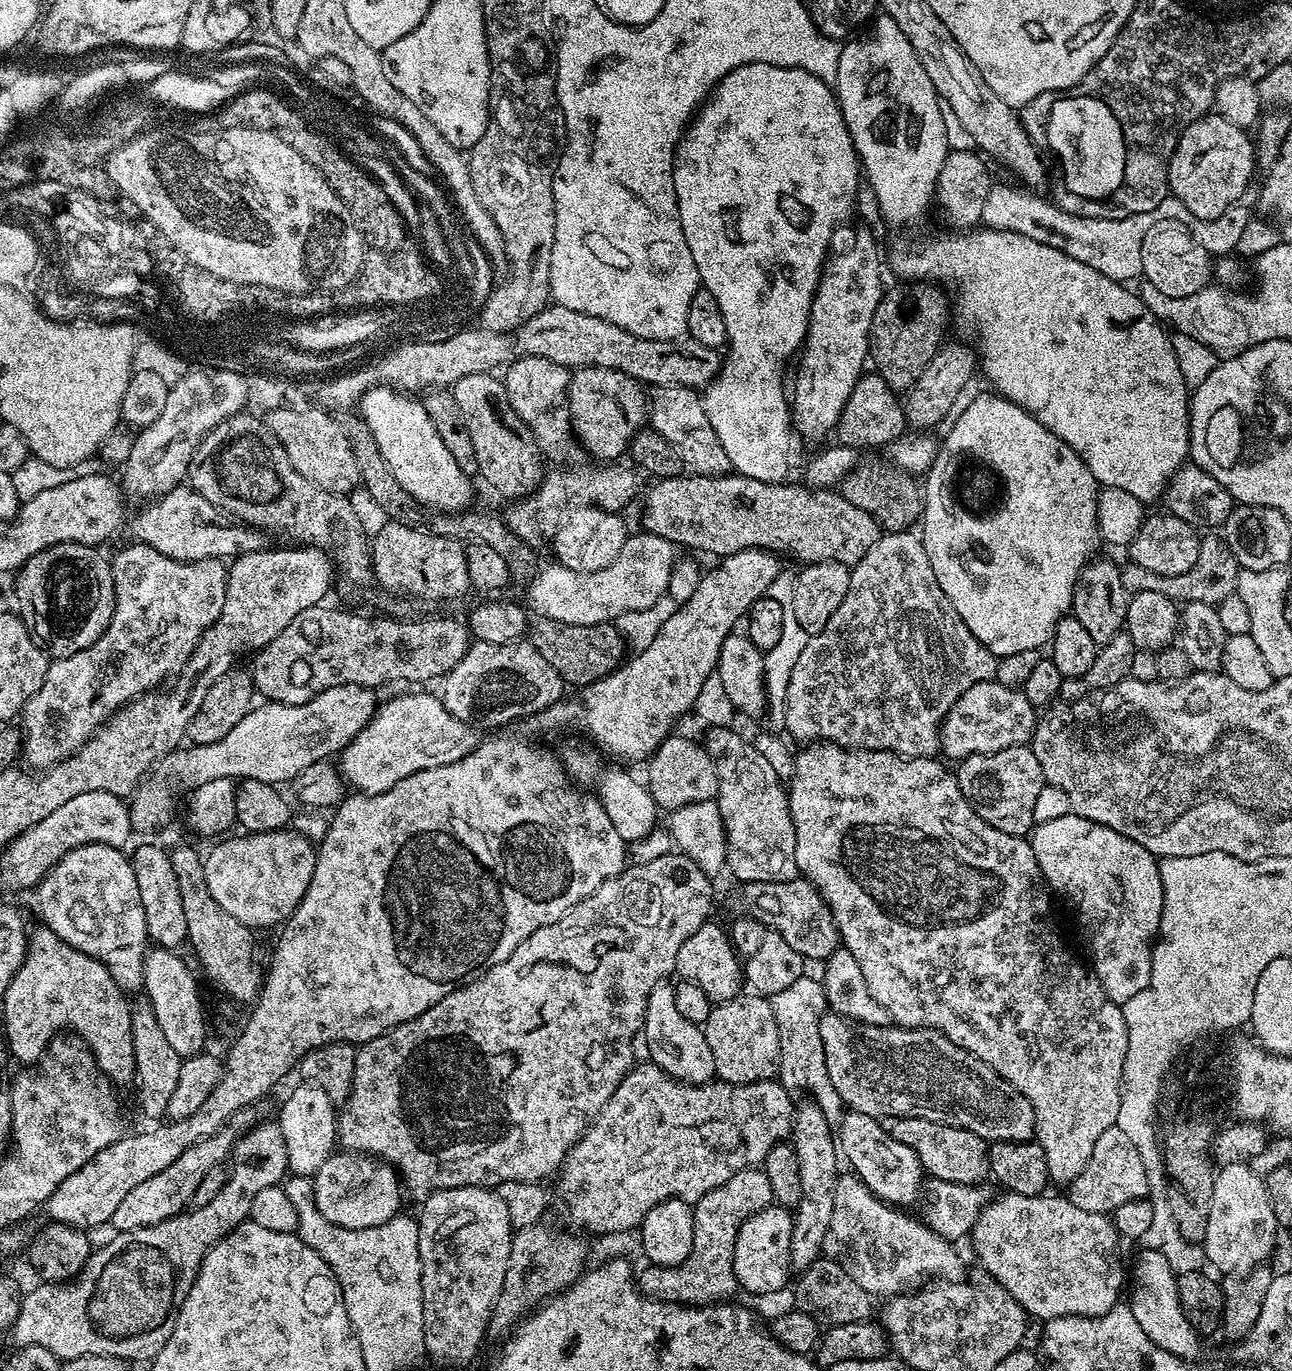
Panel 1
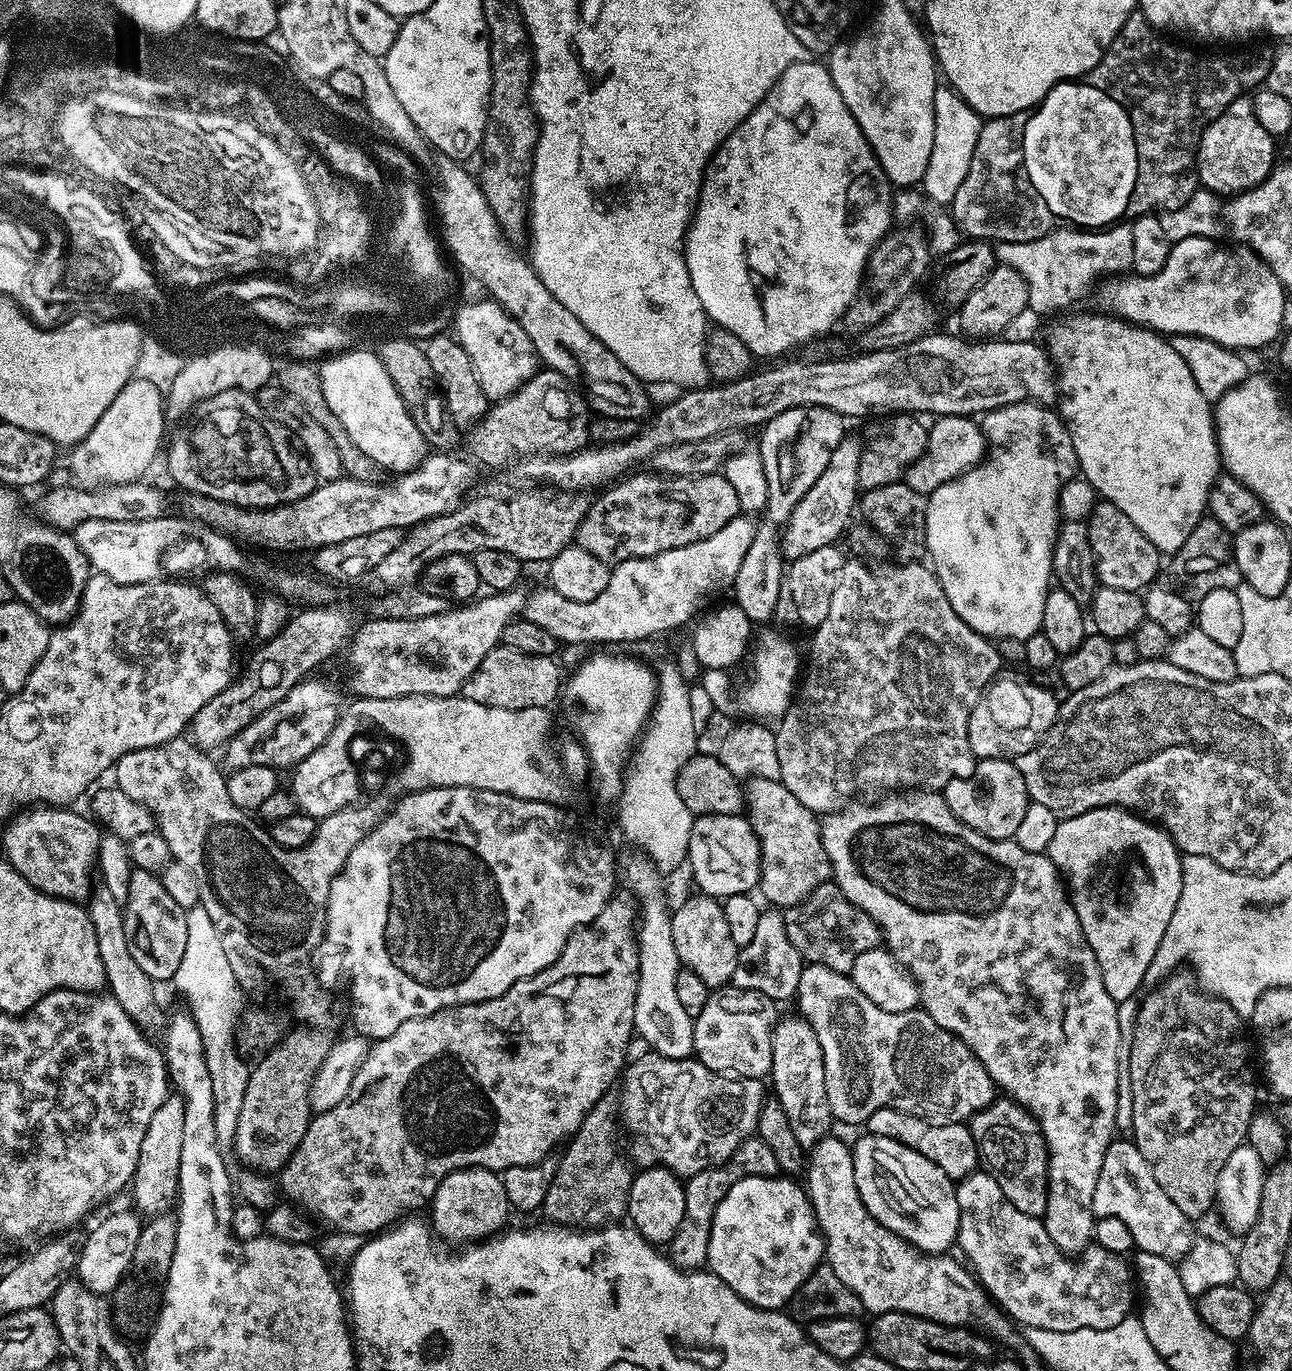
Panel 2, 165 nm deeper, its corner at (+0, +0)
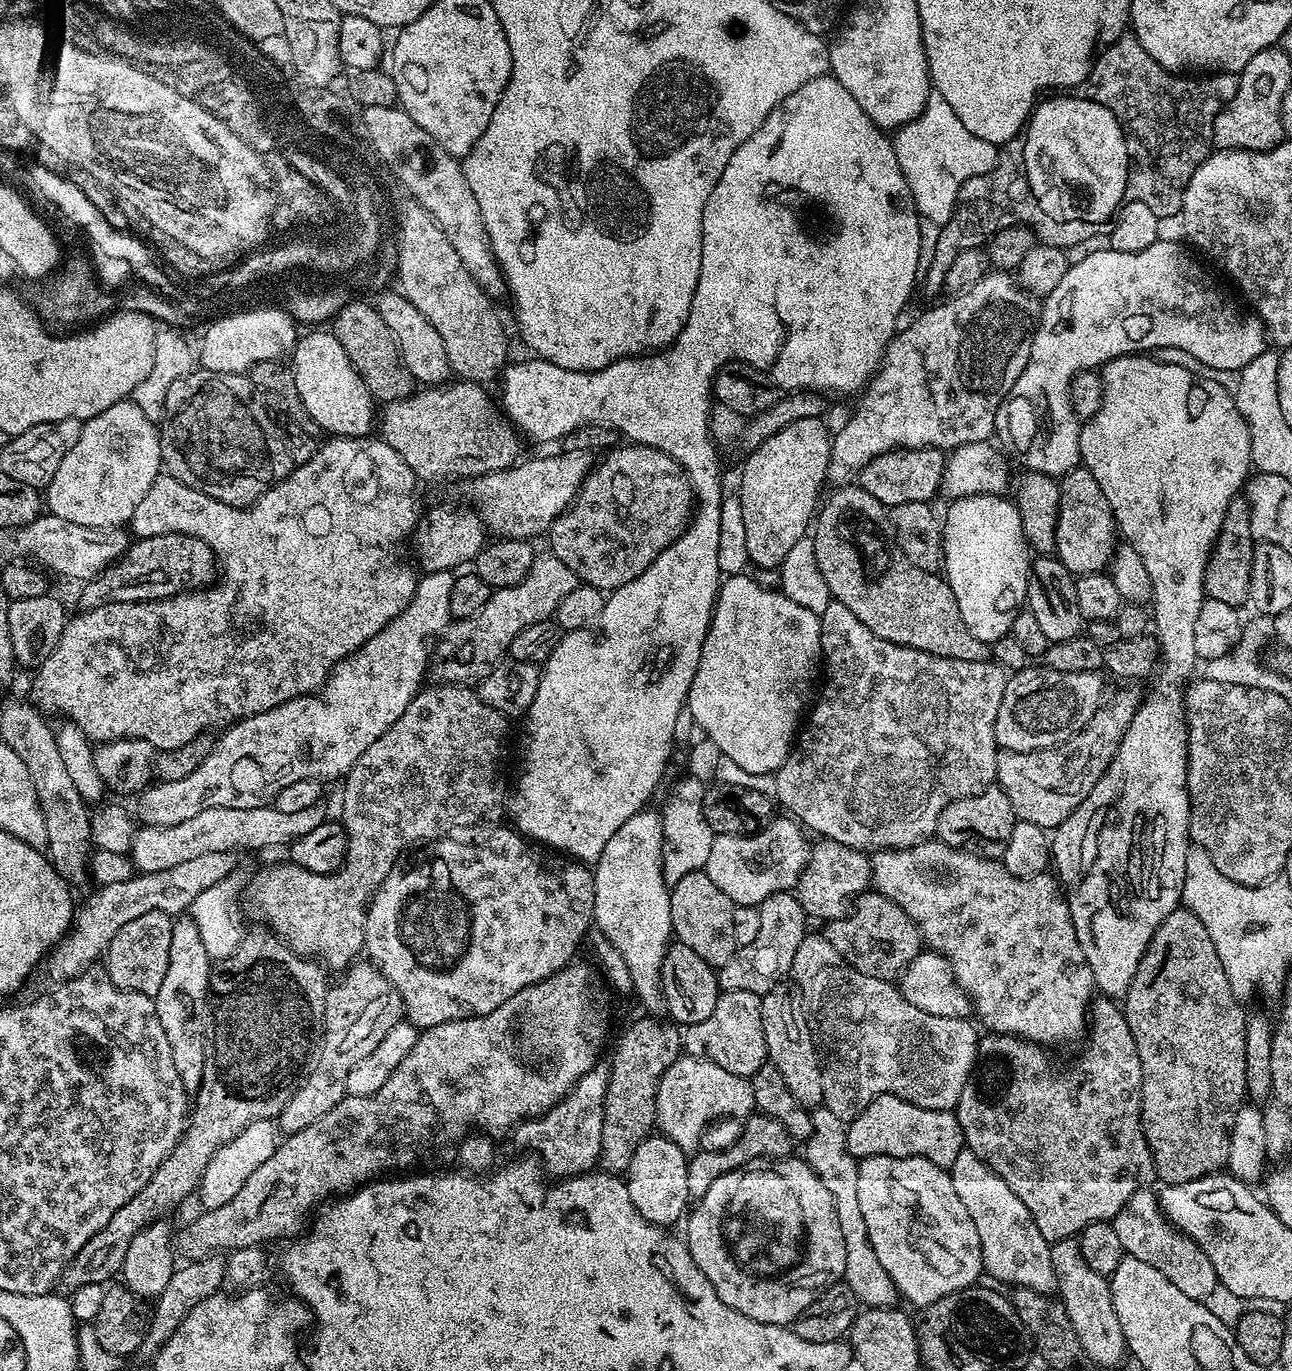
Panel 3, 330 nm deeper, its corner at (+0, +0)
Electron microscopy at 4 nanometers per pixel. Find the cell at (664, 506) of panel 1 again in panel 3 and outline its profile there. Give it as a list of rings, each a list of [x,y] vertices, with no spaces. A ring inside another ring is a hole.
[[[628,442],[623,446],[625,448],[614,449],[601,464],[599,461],[593,467],[568,511],[563,512],[546,533],[547,547],[574,570],[577,581],[593,584],[601,590],[615,590],[638,578],[666,546],[680,537],[694,511],[692,483],[679,462],[659,448],[648,448],[645,444]]]

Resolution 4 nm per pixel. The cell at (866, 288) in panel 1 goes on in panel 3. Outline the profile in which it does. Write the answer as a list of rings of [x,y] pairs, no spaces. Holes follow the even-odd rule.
[[[819,416],[802,418],[798,422],[790,422],[778,434],[766,438],[762,446],[751,449],[747,453],[748,461],[740,472],[740,489],[738,495],[742,506],[742,516],[746,521],[746,554],[749,565],[757,569],[777,568],[790,554],[795,544],[809,535],[810,525],[814,520],[814,513],[821,503],[820,487],[825,487],[828,478],[828,463],[832,453],[833,433],[828,432],[825,421]]]

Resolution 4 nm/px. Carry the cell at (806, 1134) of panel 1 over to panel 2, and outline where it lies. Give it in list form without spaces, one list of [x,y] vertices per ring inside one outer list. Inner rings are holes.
[[[793,1014],[789,1020],[777,1019],[772,1029],[772,1070],[770,1088],[774,1098],[786,1110],[786,1118],[790,1121],[790,1130],[794,1130],[794,1138],[806,1150],[811,1150],[822,1137],[833,1131],[834,1117],[830,1110],[830,1102],[826,1098],[826,1070],[822,1058],[822,1046],[818,1046],[818,1034],[810,1026],[810,1022]]]

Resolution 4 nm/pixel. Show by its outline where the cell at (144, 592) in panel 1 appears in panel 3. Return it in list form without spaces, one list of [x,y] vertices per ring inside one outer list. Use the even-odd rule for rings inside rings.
[[[342,436],[339,438],[328,438],[328,441],[326,441],[325,444],[305,462],[305,464],[297,463],[295,467],[293,467],[292,473],[290,473],[286,479],[282,482],[278,482],[270,490],[266,490],[254,501],[253,504],[249,504],[246,508],[232,507],[229,504],[218,502],[214,498],[210,498],[209,495],[202,494],[201,491],[194,490],[190,486],[178,482],[174,477],[167,474],[157,476],[154,486],[150,486],[149,490],[146,490],[142,502],[138,502],[138,506],[135,508],[134,514],[129,520],[128,526],[131,533],[137,539],[170,533],[184,533],[190,534],[192,537],[200,537],[212,550],[214,550],[218,558],[220,558],[224,552],[232,552],[230,557],[226,557],[222,560],[222,575],[219,577],[217,583],[211,586],[205,586],[199,590],[185,592],[183,596],[172,596],[168,600],[147,600],[146,602],[114,602],[113,604],[107,604],[106,606],[98,606],[97,608],[90,608],[81,611],[79,613],[81,616],[76,616],[73,620],[71,617],[71,619],[69,619],[64,625],[62,638],[58,638],[58,646],[54,646],[54,654],[50,654],[50,658],[46,658],[46,662],[42,662],[40,667],[35,669],[34,676],[36,676],[36,681],[32,684],[33,697],[31,696],[35,707],[48,714],[50,714],[50,712],[61,712],[61,717],[67,718],[69,721],[75,723],[79,730],[82,730],[82,734],[87,736],[92,742],[103,742],[106,740],[145,740],[146,742],[150,742],[152,748],[165,752],[166,750],[174,750],[178,746],[186,746],[186,744],[194,738],[205,735],[209,730],[212,730],[208,728],[217,727],[216,729],[219,729],[221,726],[227,725],[229,722],[243,720],[246,716],[262,714],[266,710],[274,710],[274,706],[282,706],[282,702],[290,702],[299,696],[310,696],[319,693],[325,682],[327,682],[328,675],[330,675],[334,670],[334,666],[338,662],[347,660],[350,654],[354,654],[363,644],[370,642],[370,638],[374,638],[374,634],[378,634],[378,630],[382,630],[394,618],[398,618],[398,614],[402,614],[402,610],[406,610],[406,606],[410,606],[410,602],[414,598],[414,592],[416,590],[416,581],[418,579],[417,569],[415,567],[412,569],[411,566],[404,561],[403,556],[404,543],[406,543],[407,540],[409,543],[409,541],[413,539],[416,525],[420,523],[420,517],[422,515],[420,500],[416,497],[416,484],[418,485],[418,477],[412,473],[410,466],[406,466],[402,454],[398,454],[398,450],[394,450],[394,446],[390,446],[383,438],[375,438],[376,440],[372,439],[373,438],[369,438],[368,436]]]

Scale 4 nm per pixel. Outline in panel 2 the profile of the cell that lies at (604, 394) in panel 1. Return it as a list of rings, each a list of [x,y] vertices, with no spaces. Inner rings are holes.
[[[540,370],[505,400],[495,401],[467,433],[469,450],[492,468],[499,466],[500,456],[515,461],[530,456],[568,456],[579,452],[590,440],[590,404],[564,379],[565,373]]]

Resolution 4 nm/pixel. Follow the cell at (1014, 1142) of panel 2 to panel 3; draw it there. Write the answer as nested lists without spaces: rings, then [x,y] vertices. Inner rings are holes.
[[[1096,998],[1090,1005],[1090,1035],[1087,1037],[1088,1045],[1080,1052],[1080,1057],[1073,1064],[1068,1064],[1065,1068],[1056,1068],[1056,1064],[1047,1056],[1045,1049],[1039,1044],[1031,1044],[1028,1040],[1023,1040],[1021,1036],[1003,1036],[997,1032],[984,1034],[978,1040],[979,1060],[975,1068],[972,1069],[972,1079],[962,1086],[962,1098],[958,1098],[954,1109],[958,1122],[962,1126],[964,1143],[967,1151],[978,1154],[990,1170],[1014,1194],[1018,1194],[1018,1199],[1026,1210],[1030,1210],[1030,1218],[1034,1218],[1034,1226],[1038,1226],[1038,1231],[1042,1233],[1042,1238],[1046,1238],[1048,1244],[1057,1244],[1059,1240],[1071,1240],[1079,1237],[1086,1225],[1099,1220],[1113,1221],[1116,1215],[1122,1211],[1130,1202],[1130,1198],[1135,1192],[1141,1191],[1156,1176],[1154,1158],[1150,1154],[1150,1146],[1146,1142],[1146,1134],[1142,1130],[1140,1121],[1140,1091],[1142,1090],[1142,1062],[1138,1062],[1138,1046],[1134,1046],[1134,1034],[1130,1034],[1130,1026],[1124,1017],[1124,1009],[1115,999]]]

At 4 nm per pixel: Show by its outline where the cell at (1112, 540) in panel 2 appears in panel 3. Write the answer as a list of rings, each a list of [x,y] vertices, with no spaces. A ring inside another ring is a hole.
[[[1083,466],[1065,472],[1059,486],[1060,517],[1056,527],[1056,559],[1061,560],[1066,570],[1070,570],[1075,577],[1105,571],[1116,552],[1118,529],[1110,510],[1110,502],[1106,502],[1106,494],[1102,494],[1102,486],[1094,482],[1094,474],[1090,474],[1090,470]]]

